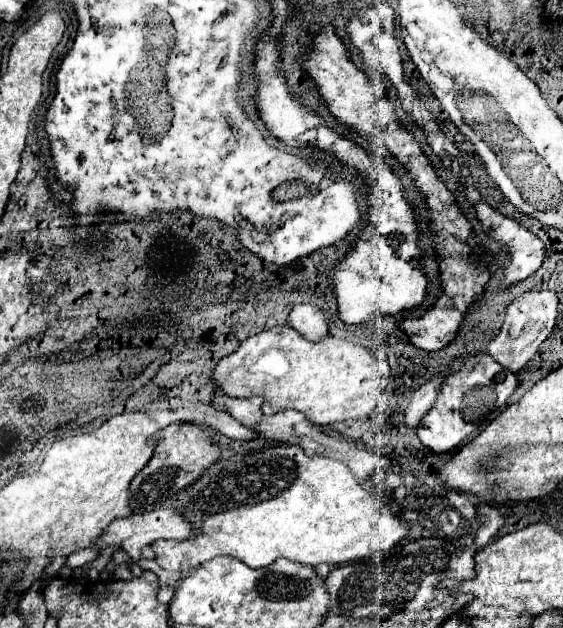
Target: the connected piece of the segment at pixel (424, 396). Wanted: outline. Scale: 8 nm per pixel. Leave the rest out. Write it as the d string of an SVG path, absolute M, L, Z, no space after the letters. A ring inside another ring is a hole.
M436 376L434 380L422 384L422 386L412 394L412 398L410 398L410 402L408 402L406 410L404 410L404 424L406 424L408 428L414 428L414 426L420 422L420 416L422 416L428 408L432 408L434 400L436 400L436 392L438 392L438 388L440 388L440 380L442 380L442 378Z

